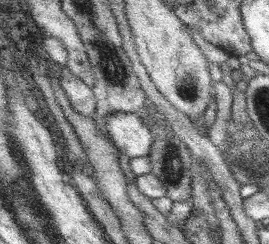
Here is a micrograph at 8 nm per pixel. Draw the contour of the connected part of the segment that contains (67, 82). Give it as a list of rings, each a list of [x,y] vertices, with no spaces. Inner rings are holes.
[[[66,65],[62,67],[59,82],[64,95],[68,97],[70,105],[76,113],[80,113],[84,117],[90,117],[95,113],[97,100],[93,95],[93,88],[77,78]]]

